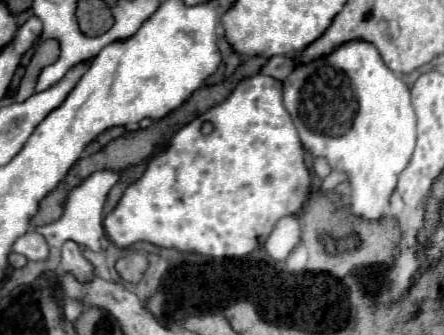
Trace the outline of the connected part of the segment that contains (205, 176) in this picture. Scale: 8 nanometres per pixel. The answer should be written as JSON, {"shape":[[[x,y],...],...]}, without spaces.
{"shape":[[[266,74],[250,76],[242,80],[224,102],[202,116],[210,116],[212,132],[200,136],[204,120],[186,124],[182,128],[186,136],[174,136],[166,150],[150,158],[144,174],[124,190],[118,206],[104,218],[106,236],[116,246],[126,248],[144,240],[160,248],[176,248],[190,254],[238,258],[264,246],[280,218],[302,212],[312,180],[304,164],[304,148],[298,132],[282,102],[280,80]]]}

